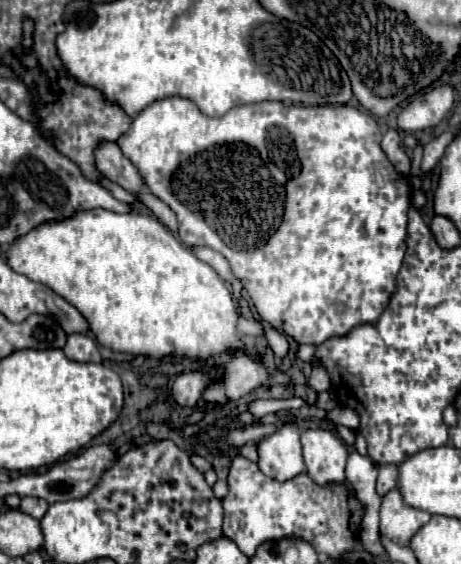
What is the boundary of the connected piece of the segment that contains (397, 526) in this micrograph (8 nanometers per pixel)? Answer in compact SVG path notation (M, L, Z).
M393 488L383 496L379 516L381 516L381 534L399 546L409 546L413 534L431 520L429 512L407 506L403 502L399 488Z

